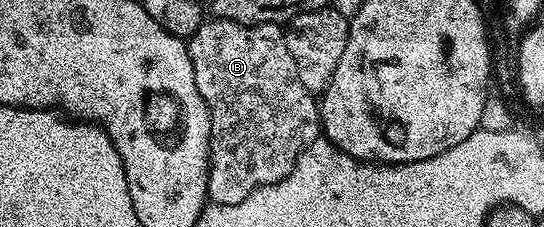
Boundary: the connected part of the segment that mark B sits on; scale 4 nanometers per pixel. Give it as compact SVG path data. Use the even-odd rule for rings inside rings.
M207 18L187 40L187 49L193 62L193 78L197 82L197 90L209 110L211 119L211 168L207 172L208 201L212 204L236 204L241 202L241 198L249 198L249 194L253 194L253 190L257 190L262 184L276 184L278 180L284 180L293 170L299 155L321 136L319 100L316 93L305 90L305 85L301 82L297 62L293 62L293 54L289 54L284 29L277 24L238 24L232 20Z

